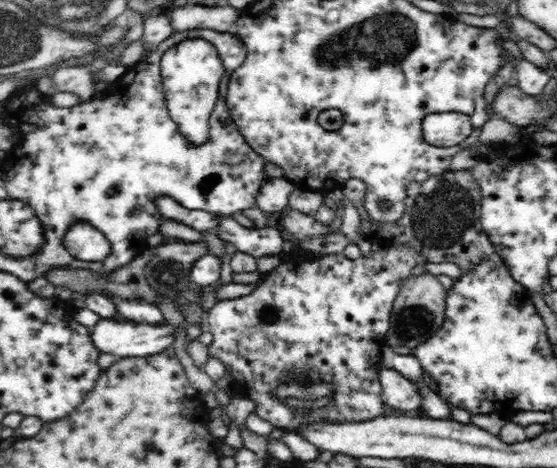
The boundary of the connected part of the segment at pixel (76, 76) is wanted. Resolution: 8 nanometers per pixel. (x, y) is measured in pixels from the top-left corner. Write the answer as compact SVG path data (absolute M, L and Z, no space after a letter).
M85 66L60 68L51 76L55 92L70 92L81 102L90 101L95 94L89 68Z

